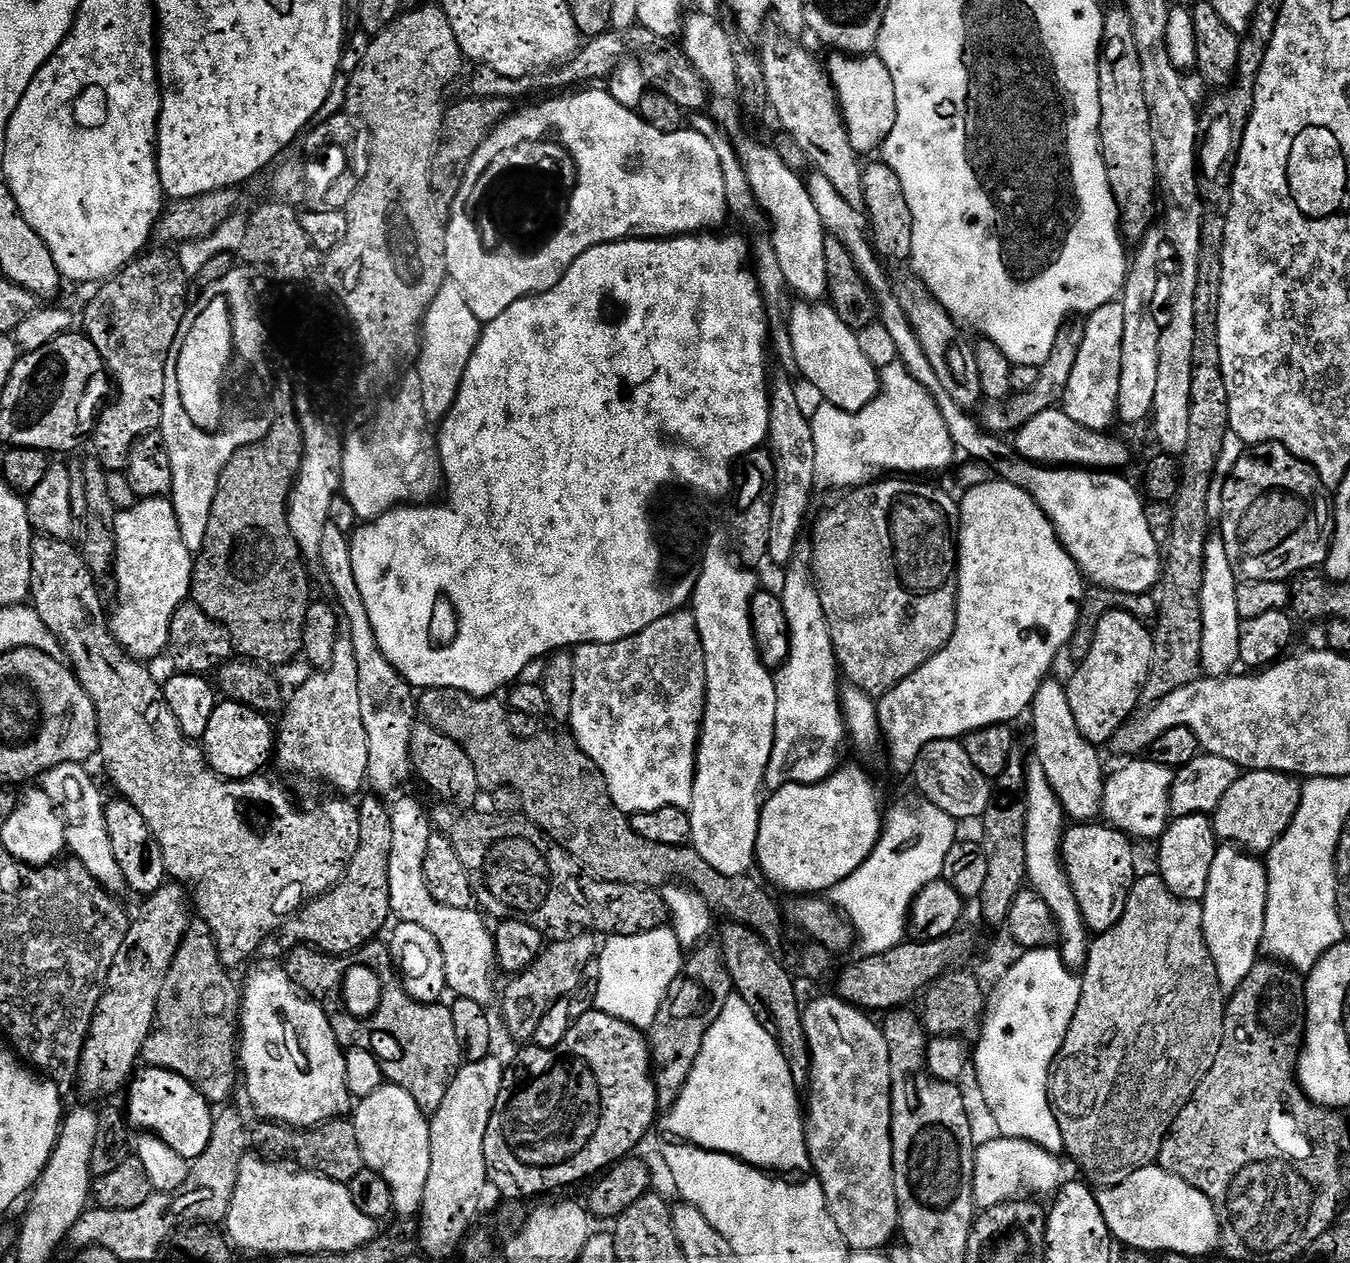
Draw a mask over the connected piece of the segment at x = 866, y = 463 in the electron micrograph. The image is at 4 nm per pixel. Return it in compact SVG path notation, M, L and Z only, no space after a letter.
M899 362L883 369L880 395L862 410L847 412L827 402L821 405L810 416L816 475L832 488L851 490L873 483L878 474L940 472L952 464L950 432L934 398Z

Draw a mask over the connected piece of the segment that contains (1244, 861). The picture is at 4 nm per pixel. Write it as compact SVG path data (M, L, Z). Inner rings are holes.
M1239 846L1217 847L1214 866L1210 866L1210 882L1202 901L1202 926L1206 946L1218 970L1220 989L1234 993L1246 974L1261 959L1268 901L1268 869L1263 859L1249 854Z

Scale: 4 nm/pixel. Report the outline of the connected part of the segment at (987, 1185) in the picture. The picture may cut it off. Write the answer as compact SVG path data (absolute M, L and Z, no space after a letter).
M994 1136L994 1139L982 1142L976 1150L975 1182L972 1187L977 1211L985 1212L1002 1203L1025 1199L1027 1194L1034 1198L1055 1195L1068 1176L1059 1160L1055 1153L1042 1150L1026 1139Z

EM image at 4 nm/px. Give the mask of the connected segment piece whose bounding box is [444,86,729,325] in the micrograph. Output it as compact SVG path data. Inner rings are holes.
M588 86L583 90L573 91L571 94L560 94L557 100L548 100L545 104L530 106L519 112L515 111L512 115L504 117L496 125L494 131L484 140L482 146L475 151L474 157L463 172L463 178L460 179L459 190L453 193L455 198L460 198L464 194L465 199L472 198L470 204L466 206L466 216L456 216L456 220L447 217L444 233L446 234L446 264L451 283L456 284L466 294L466 302L470 302L470 310L474 310L474 316L478 318L481 325L494 322L498 314L503 314L518 302L527 296L544 293L556 285L558 281L566 274L566 270L573 264L579 256L586 254L599 244L612 244L616 240L651 240L653 238L671 238L674 236L686 236L689 234L700 234L705 230L712 230L715 224L720 224L724 216L729 215L727 206L727 196L725 183L722 176L722 165L718 160L717 151L714 150L709 137L693 130L681 130L679 132L663 132L654 130L645 122L639 111L622 106L614 102L614 98L603 87ZM517 146L524 148L524 166L510 166L504 170L498 170L496 176L488 176L494 160L497 155L512 150ZM552 146L558 148L566 154L566 158L572 164L572 170L577 172L577 178L566 178L566 172L562 170L550 170L540 166L540 148Z

